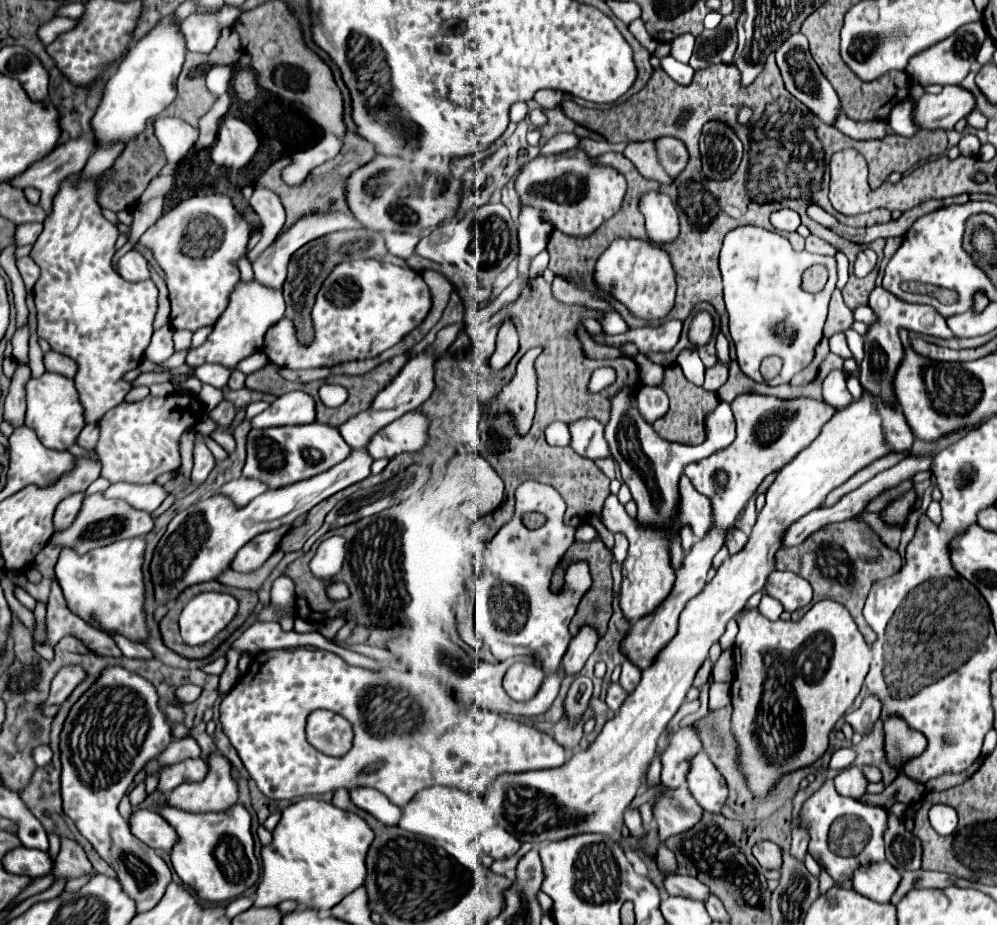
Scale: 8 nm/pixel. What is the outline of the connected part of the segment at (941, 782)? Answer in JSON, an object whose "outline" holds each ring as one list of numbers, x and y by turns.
{"outline":[[980,759,976,761,976,763,972,763,968,769,964,769,962,773,948,773,948,775,942,775,942,777,936,777,928,780,924,785,926,791,943,791,954,787,956,785,960,785,970,777,970,775,974,775,976,771,978,771,978,767,980,767]]}

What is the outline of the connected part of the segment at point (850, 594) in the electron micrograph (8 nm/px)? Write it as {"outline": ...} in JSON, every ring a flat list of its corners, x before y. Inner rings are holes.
{"outline":[[862,521,830,523,814,531,800,547,776,551,776,569,792,571,804,577,812,585,814,599,808,607,812,607,816,601,822,599,832,599,842,603,854,617,860,633,868,643,876,641,876,633,868,627,868,623,862,617,862,607,868,597,868,591,874,581,894,575,896,571,900,571,900,567,902,567,902,559,898,551,886,547,880,541,880,537]]}

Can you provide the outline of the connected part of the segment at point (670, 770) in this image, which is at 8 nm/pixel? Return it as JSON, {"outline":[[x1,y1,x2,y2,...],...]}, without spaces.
{"outline":[[684,727,670,737,670,745,660,755,662,761,662,785,676,789,686,783,684,775,688,773,688,759,702,749,700,739,692,727]]}

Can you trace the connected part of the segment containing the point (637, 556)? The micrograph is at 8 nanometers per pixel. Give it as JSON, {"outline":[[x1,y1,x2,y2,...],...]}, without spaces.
{"outline":[[611,494,605,501,602,513,598,513,600,523,612,533,624,533,630,547,628,557,622,563,622,591,620,607,628,619,638,619,652,613,662,601,664,595,672,589,674,571,670,565,670,539,674,531,670,527,644,527,638,519,630,517,616,495]]}

